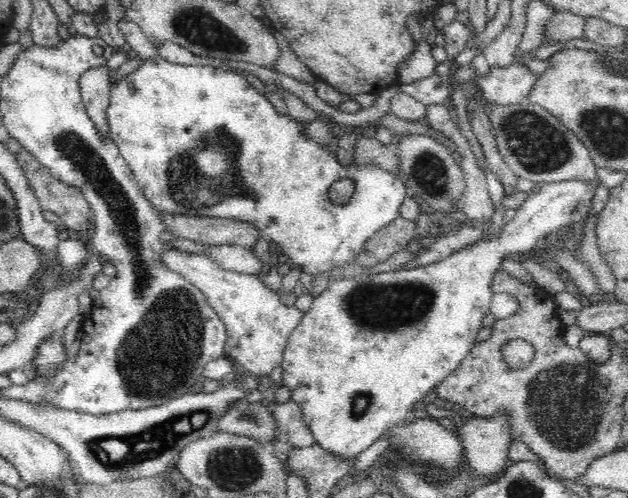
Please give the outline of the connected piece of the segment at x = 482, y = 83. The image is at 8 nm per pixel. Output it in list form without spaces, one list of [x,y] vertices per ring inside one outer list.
[[[513,62],[503,68],[490,66],[487,75],[477,74],[473,81],[486,103],[511,105],[527,99],[537,76],[527,65]]]

